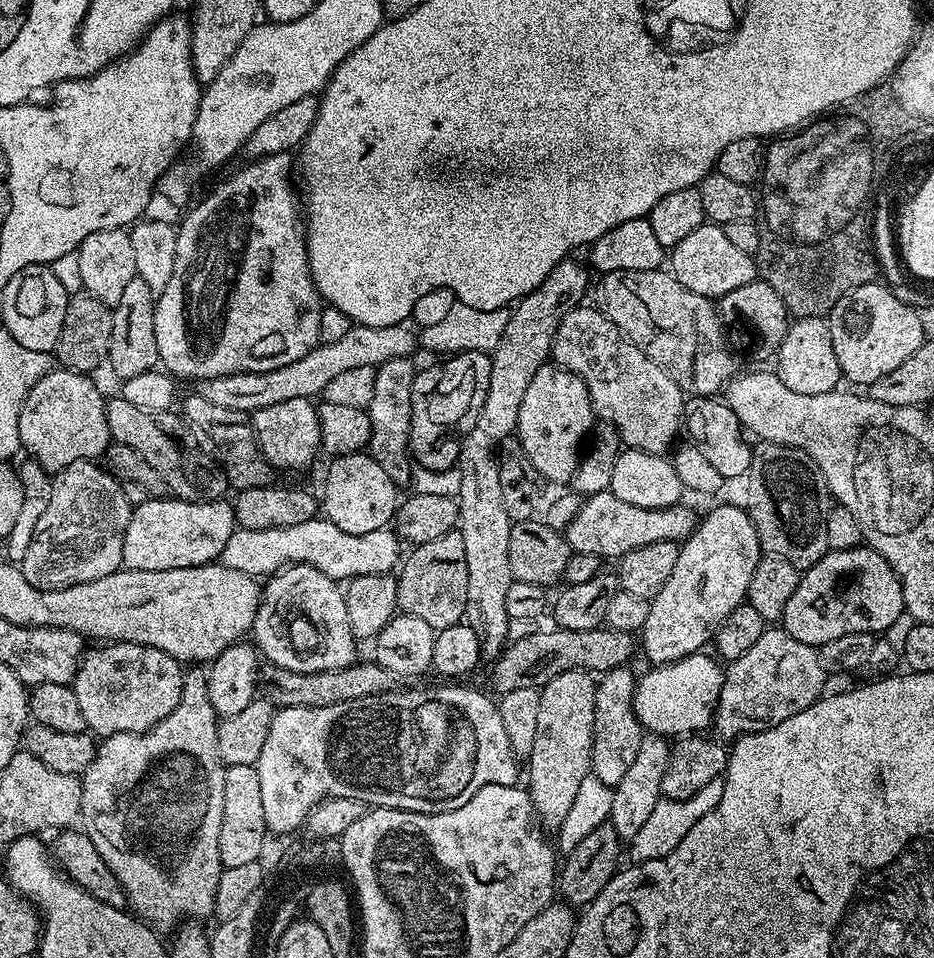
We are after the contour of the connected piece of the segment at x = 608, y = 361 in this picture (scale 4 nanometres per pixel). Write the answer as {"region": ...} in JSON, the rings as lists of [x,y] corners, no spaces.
{"region":[[[584,307],[571,308],[566,314],[566,318],[562,318],[562,322],[554,334],[551,359],[559,367],[575,372],[576,375],[584,379],[584,385],[588,387],[588,393],[592,399],[593,413],[601,421],[616,427],[621,445],[625,449],[659,454],[667,453],[677,439],[677,437],[675,438],[676,431],[679,433],[682,428],[685,393],[680,391],[680,387],[672,381],[670,374],[666,374],[666,370],[658,367],[637,344],[631,344],[620,328],[614,326],[614,322],[610,322],[610,318],[606,318],[600,313],[599,308]]]}

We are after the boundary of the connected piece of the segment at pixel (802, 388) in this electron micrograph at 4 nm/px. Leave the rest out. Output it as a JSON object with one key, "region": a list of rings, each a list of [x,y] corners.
{"region":[[[801,316],[788,325],[786,338],[775,349],[774,371],[794,394],[826,394],[837,391],[842,377],[838,358],[834,355],[834,342],[830,342],[828,321],[822,316]]]}

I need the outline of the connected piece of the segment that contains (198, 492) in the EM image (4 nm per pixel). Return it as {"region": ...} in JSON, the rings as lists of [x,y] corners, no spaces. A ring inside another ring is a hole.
{"region":[[[116,394],[113,400],[111,397],[106,403],[106,422],[110,426],[113,441],[122,446],[130,446],[130,450],[142,454],[142,458],[146,458],[146,462],[150,462],[150,466],[154,466],[154,470],[158,470],[158,474],[162,474],[169,493],[175,499],[219,500],[225,495],[224,491],[229,491],[230,485],[227,476],[224,474],[224,469],[220,467],[213,457],[211,460],[206,453],[199,452],[196,448],[183,448],[180,445],[180,440],[176,437],[176,431],[183,424],[186,424],[183,415],[177,414],[175,411],[163,412],[162,414],[146,414],[146,410],[138,410],[138,406],[133,406],[131,402],[126,402],[124,395]]]}

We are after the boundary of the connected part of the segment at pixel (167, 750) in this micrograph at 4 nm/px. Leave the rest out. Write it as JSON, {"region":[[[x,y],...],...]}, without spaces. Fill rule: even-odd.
{"region":[[[200,666],[189,667],[184,674],[182,698],[178,702],[178,706],[174,706],[174,710],[170,710],[170,714],[166,714],[166,718],[162,718],[162,722],[158,722],[145,732],[115,732],[112,736],[103,737],[96,749],[96,757],[92,759],[87,770],[82,773],[84,797],[80,803],[80,816],[82,821],[84,820],[83,831],[87,832],[90,842],[94,842],[98,854],[102,854],[106,866],[110,866],[110,870],[114,870],[114,876],[122,882],[122,888],[128,895],[131,911],[141,921],[152,926],[161,924],[162,927],[171,929],[173,926],[179,925],[185,918],[204,918],[200,916],[208,915],[211,917],[216,910],[218,878],[225,869],[218,852],[218,833],[222,830],[222,797],[226,787],[224,777],[226,765],[223,758],[220,757],[217,723],[218,717],[214,706],[210,706],[208,673]]]}

